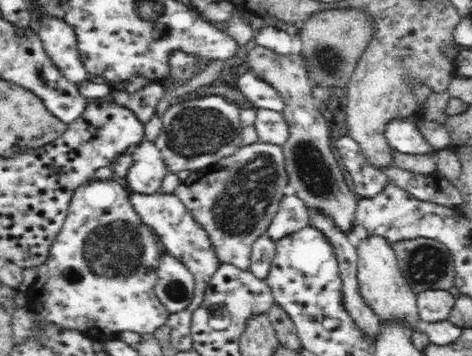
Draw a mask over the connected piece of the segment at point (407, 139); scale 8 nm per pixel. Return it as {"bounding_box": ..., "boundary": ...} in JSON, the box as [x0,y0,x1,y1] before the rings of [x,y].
{"bounding_box":[385,114,438,161],"boundary":[[[419,114],[406,120],[394,120],[390,122],[385,133],[389,146],[391,149],[395,149],[400,153],[426,155],[430,158],[434,158],[434,161],[436,161],[438,151],[430,146],[430,144],[420,136],[420,132],[416,130],[414,120],[418,117],[420,117]]]}

